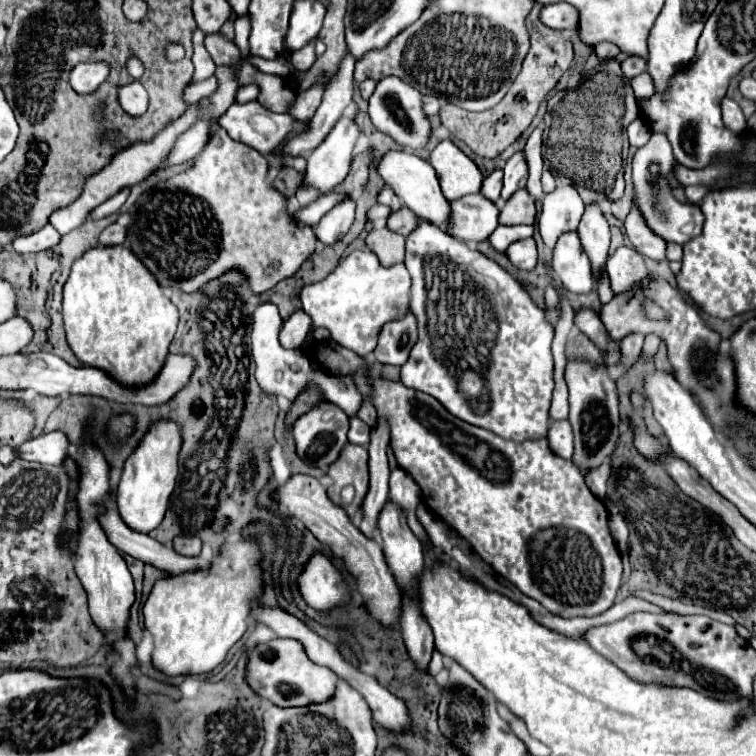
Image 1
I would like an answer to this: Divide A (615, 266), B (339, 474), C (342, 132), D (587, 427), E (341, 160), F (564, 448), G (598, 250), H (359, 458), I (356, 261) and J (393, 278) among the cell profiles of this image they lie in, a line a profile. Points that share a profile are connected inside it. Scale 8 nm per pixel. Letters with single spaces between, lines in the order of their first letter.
A
B H
C E
D
F
G
I J

